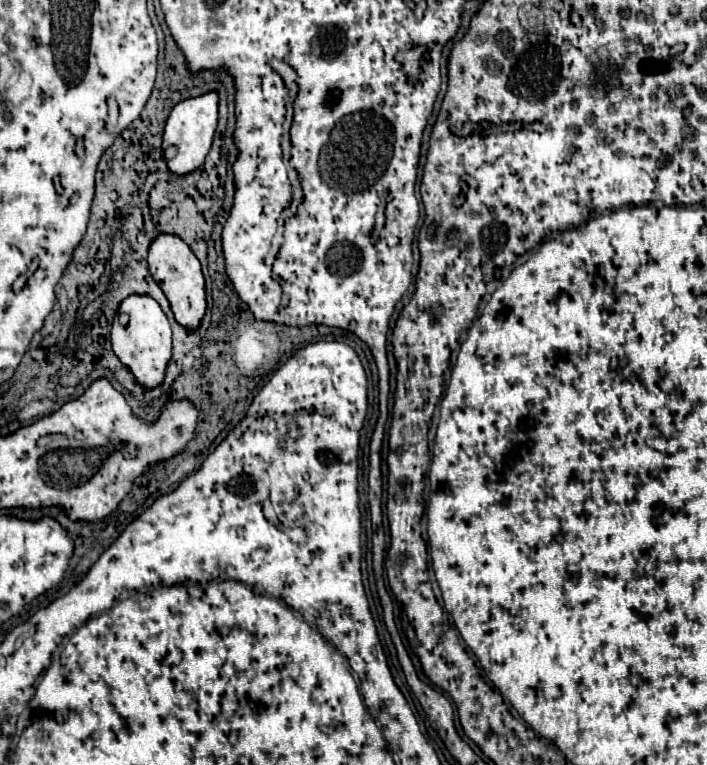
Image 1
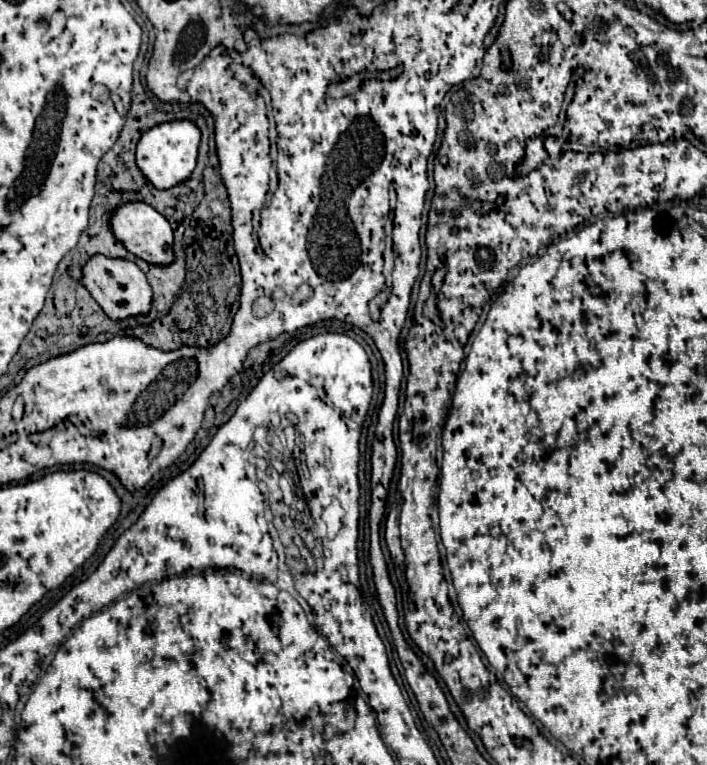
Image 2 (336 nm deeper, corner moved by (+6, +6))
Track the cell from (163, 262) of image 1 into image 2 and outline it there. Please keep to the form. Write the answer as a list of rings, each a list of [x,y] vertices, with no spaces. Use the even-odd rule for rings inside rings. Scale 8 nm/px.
[[[131,201],[119,209],[115,209],[113,217],[113,233],[115,237],[139,259],[147,261],[149,265],[171,265],[175,261],[175,253],[173,253],[173,231],[169,221],[151,205],[143,203],[143,201]]]

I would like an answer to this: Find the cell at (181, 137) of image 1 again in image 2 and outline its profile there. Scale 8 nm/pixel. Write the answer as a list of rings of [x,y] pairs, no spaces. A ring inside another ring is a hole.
[[[189,119],[155,125],[143,133],[137,145],[137,165],[157,189],[171,189],[183,183],[185,179],[189,179],[189,175],[193,173],[195,163],[197,163],[199,141],[201,141],[201,131]]]

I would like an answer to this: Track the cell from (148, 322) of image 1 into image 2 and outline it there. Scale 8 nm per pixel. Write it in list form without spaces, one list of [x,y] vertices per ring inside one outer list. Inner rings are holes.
[[[95,255],[83,267],[83,285],[89,289],[93,299],[99,303],[99,307],[105,311],[105,315],[111,321],[119,321],[135,315],[147,315],[151,309],[151,299],[153,299],[151,285],[145,273],[133,261]]]

